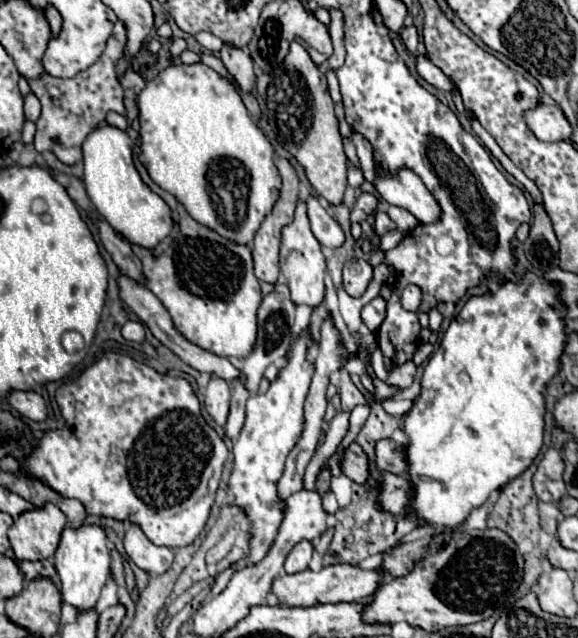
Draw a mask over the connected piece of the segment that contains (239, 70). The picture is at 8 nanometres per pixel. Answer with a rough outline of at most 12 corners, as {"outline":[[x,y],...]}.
{"outline":[[224,43],[226,69],[248,93],[256,83],[250,55]]}

